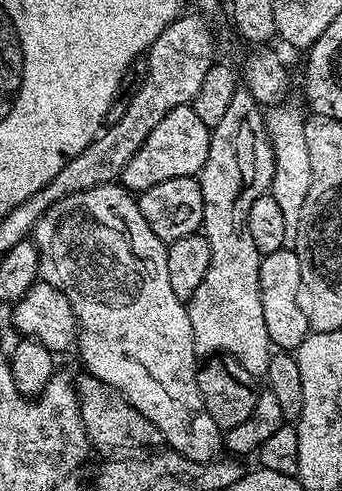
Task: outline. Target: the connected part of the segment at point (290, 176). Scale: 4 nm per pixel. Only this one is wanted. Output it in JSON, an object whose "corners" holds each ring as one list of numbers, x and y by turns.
{"corners":[[287,103,265,110,266,133,270,136,274,152,274,178,270,184,269,196,276,199,280,212,284,215,284,246,292,247,300,231,300,211,304,211,304,199,312,183,312,159,308,159,308,143,304,139,306,121,298,109]]}

